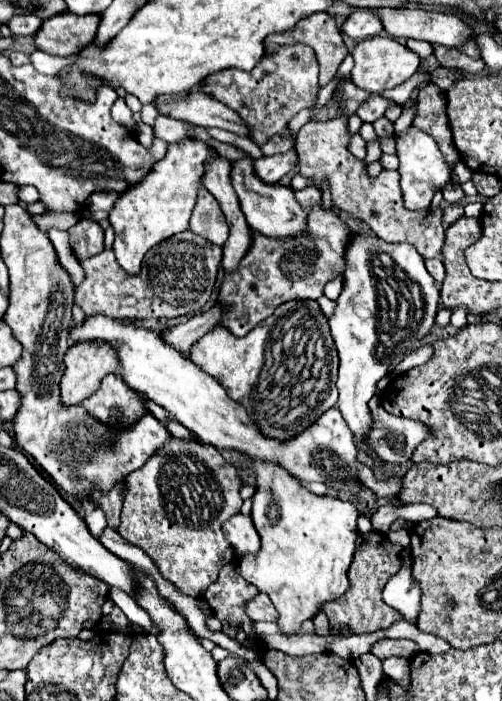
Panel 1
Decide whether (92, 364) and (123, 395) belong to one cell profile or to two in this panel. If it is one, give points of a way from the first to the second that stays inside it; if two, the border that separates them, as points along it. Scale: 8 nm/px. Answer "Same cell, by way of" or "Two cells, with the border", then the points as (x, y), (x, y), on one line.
Two cells, with the border (81, 404), (81, 402), (85, 398), (91, 397), (99, 389), (99, 386), (101, 385), (101, 380), (103, 380), (103, 378), (108, 373), (117, 372)

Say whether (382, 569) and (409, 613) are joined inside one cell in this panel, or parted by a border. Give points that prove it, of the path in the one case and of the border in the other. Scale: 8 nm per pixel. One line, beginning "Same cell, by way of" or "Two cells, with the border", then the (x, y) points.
Two cells, with the border (402, 619), (402, 615), (400, 615), (398, 610), (384, 602), (382, 593), (389, 578), (392, 578), (401, 569), (403, 560)

